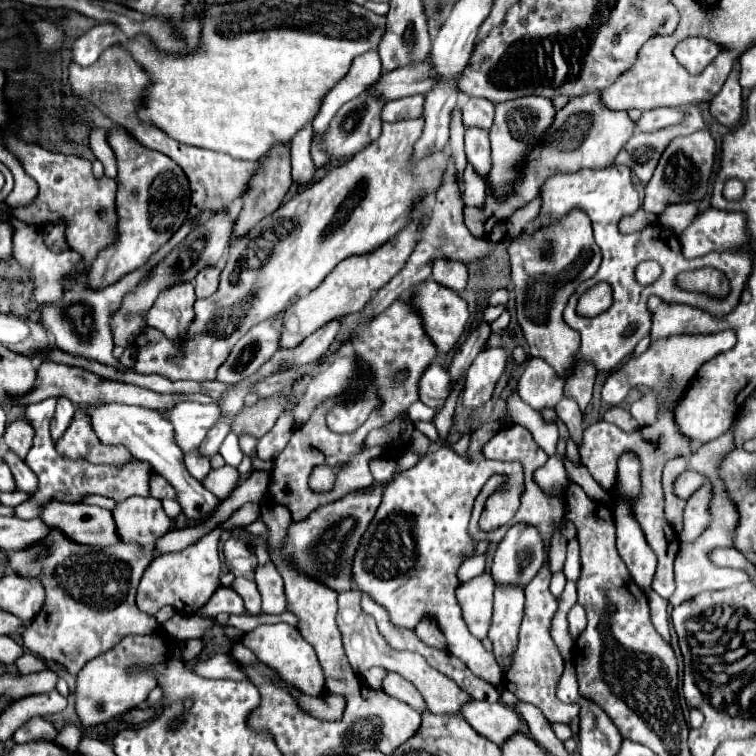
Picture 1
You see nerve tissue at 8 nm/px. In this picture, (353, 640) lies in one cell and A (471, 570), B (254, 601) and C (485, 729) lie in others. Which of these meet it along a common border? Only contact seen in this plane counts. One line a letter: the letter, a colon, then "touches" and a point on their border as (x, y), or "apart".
A: apart
B: apart
C: touches (463, 704)

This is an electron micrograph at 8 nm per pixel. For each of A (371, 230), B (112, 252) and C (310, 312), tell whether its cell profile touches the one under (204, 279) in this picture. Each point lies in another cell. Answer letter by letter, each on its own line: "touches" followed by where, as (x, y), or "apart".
A: touches (216, 289)
B: apart
C: apart

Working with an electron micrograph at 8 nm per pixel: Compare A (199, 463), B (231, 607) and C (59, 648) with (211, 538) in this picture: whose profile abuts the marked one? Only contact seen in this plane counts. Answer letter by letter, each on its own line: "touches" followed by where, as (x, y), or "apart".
A: apart
B: touches (208, 599)
C: touches (136, 591)

